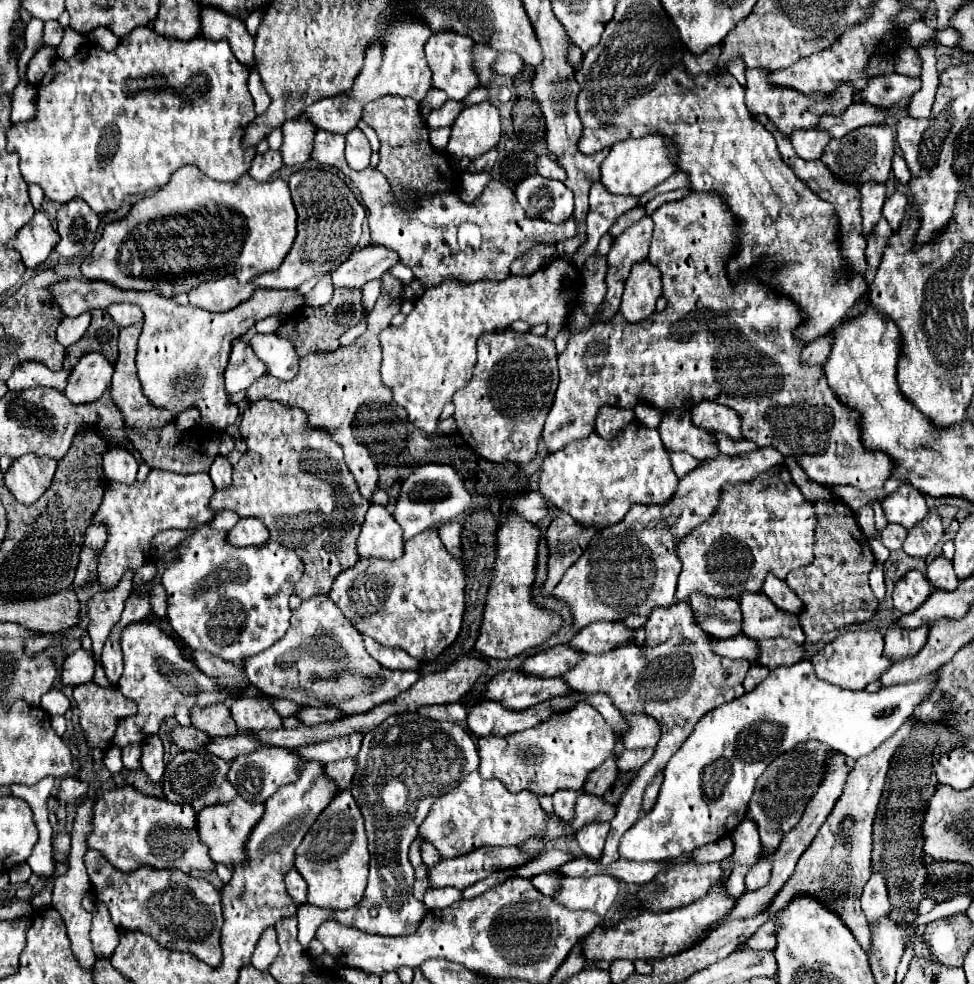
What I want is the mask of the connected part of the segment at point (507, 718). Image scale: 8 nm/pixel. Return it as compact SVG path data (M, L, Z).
M482 701L474 705L468 713L468 731L474 737L506 737L530 727L540 725L540 721L548 721L556 713L548 701L544 705L534 705L532 709L524 709L524 713L512 713L512 709L504 709L496 705L496 701Z

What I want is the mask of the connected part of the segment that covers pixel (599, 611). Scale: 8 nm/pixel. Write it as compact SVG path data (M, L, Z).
M760 447L738 457L718 455L712 461L704 461L680 479L676 495L666 505L632 505L624 521L598 531L584 555L556 585L552 591L554 597L572 607L578 629L596 621L622 621L630 615L648 615L654 607L672 605L676 601L676 581L682 567L676 555L680 539L716 511L726 485L748 483L782 463L784 457L772 447Z

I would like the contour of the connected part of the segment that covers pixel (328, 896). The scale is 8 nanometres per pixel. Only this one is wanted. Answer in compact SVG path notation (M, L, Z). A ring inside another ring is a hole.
M348 789L338 793L334 801L320 813L316 823L306 833L296 849L296 871L308 883L308 903L322 909L350 909L364 897L368 879L368 839L364 831L364 817Z

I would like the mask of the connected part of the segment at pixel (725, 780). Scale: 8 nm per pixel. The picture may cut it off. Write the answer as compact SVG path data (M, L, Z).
M802 659L792 667L772 669L770 675L750 693L744 693L736 701L724 703L714 711L706 713L694 727L692 735L684 741L678 753L668 761L664 769L664 783L660 787L660 795L650 813L642 815L622 837L620 841L620 857L626 861L666 861L678 859L684 853L690 853L702 845L714 843L744 819L748 801L754 793L756 779L764 773L764 769L782 753L792 751L798 743L806 743L816 739L840 753L848 759L858 759L862 755L872 753L880 743L892 737L900 725L904 725L914 707L924 701L934 685L938 671L928 677L920 677L918 681L884 687L878 693L868 691L846 691L832 683L820 681L814 673L810 659Z

